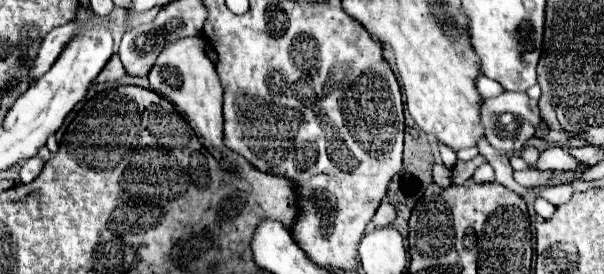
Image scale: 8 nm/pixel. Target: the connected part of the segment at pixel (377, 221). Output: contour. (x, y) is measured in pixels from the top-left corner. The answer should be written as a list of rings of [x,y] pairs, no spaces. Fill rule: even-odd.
[[[383,202],[383,204],[379,206],[379,210],[375,212],[371,224],[373,224],[375,228],[379,228],[379,226],[391,226],[393,218],[395,218],[395,210],[393,210],[393,206],[387,204],[387,202]]]

